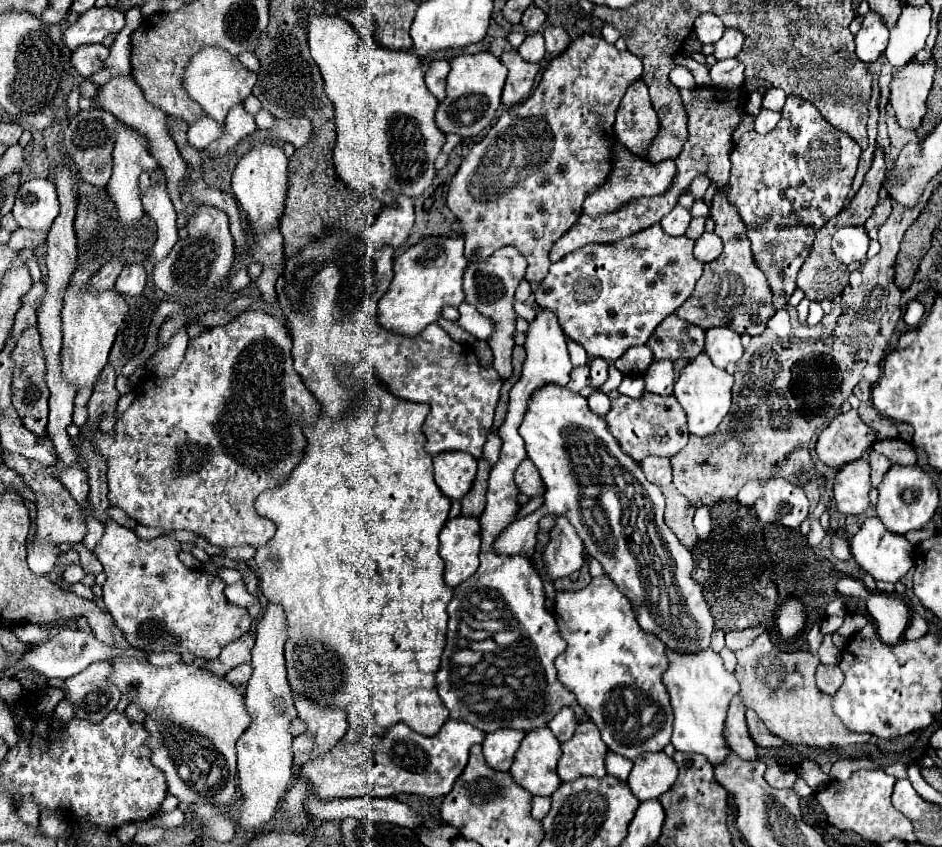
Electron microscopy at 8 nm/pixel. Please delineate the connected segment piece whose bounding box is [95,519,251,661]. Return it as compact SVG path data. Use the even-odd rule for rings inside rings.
M107 521L105 533L101 537L101 543L97 543L97 559L105 567L107 581L103 585L103 601L113 615L117 627L125 633L127 641L141 649L141 651L173 651L173 653L193 653L201 659L217 659L221 649L235 639L239 639L243 633L249 631L251 617L247 609L231 605L223 593L225 583L211 573L193 571L187 569L177 553L181 549L181 543L173 537L169 539L139 539L135 531L119 525L117 521Z

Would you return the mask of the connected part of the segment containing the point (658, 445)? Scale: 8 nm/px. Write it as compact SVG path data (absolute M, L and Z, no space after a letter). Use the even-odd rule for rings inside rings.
M647 393L643 399L631 399L627 395L619 395L611 401L611 411L605 415L609 425L609 433L617 439L621 449L631 455L637 463L649 455L673 457L687 445L687 419L685 411L675 397L661 397Z

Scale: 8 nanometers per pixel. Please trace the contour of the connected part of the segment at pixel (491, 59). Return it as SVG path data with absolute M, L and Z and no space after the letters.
M463 53L451 59L451 71L447 75L447 97L439 103L437 125L443 133L459 133L461 137L479 135L495 117L501 105L501 91L505 85L507 67L491 53Z

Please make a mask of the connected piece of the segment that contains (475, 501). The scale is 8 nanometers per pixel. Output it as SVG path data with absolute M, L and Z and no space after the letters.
M483 465L485 469L479 469L477 473L477 481L473 483L471 491L461 499L461 515L473 515L479 517L485 509L485 491L487 491L487 479L489 479L489 471L491 465Z

